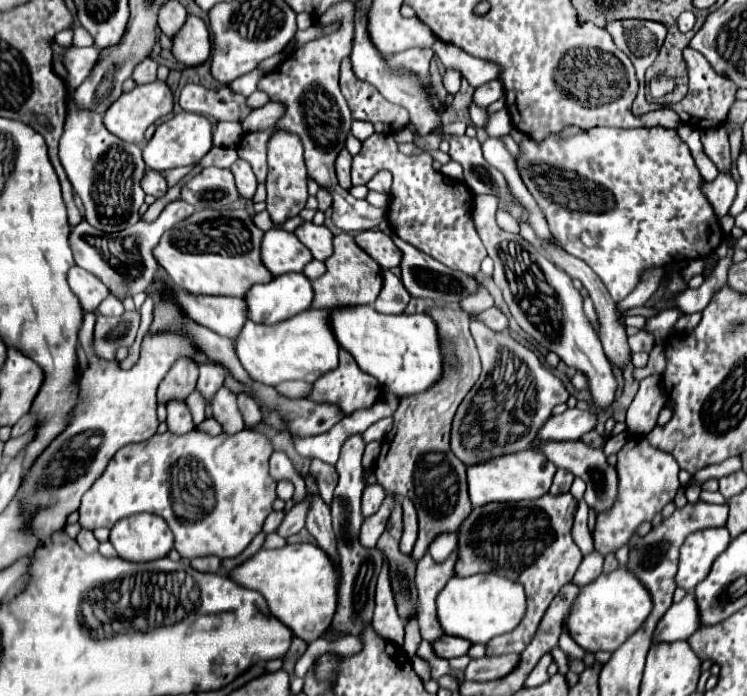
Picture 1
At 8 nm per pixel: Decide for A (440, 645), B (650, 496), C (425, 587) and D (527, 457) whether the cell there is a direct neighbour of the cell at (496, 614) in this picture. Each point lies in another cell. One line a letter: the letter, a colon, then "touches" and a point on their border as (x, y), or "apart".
A: touches (458, 637)
B: apart
C: touches (435, 605)
D: apart

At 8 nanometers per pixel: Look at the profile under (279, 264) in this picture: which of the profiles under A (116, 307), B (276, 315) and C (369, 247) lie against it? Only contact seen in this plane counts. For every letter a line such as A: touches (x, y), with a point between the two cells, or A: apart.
A: apart
B: touches (287, 272)
C: apart

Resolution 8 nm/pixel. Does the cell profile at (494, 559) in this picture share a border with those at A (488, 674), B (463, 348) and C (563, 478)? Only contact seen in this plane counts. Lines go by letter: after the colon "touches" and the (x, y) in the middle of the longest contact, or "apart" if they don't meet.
A: touches (503, 654)
B: touches (464, 519)
C: touches (558, 494)

